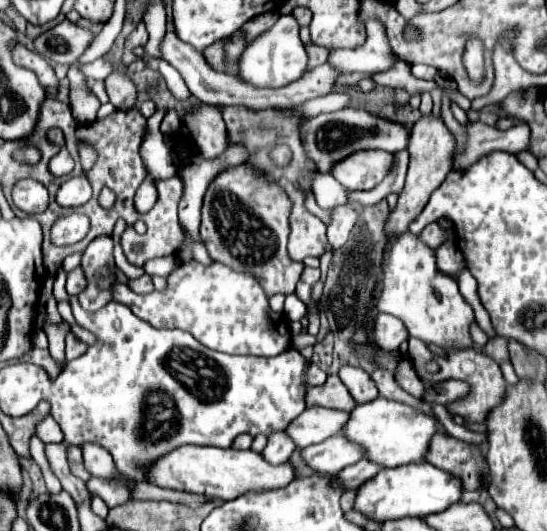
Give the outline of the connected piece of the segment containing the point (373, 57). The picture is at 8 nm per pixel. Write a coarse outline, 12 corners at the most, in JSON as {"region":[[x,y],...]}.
{"region":[[369,21],[367,39],[355,49],[335,49],[333,67],[345,73],[387,71],[393,51],[385,27]]}

